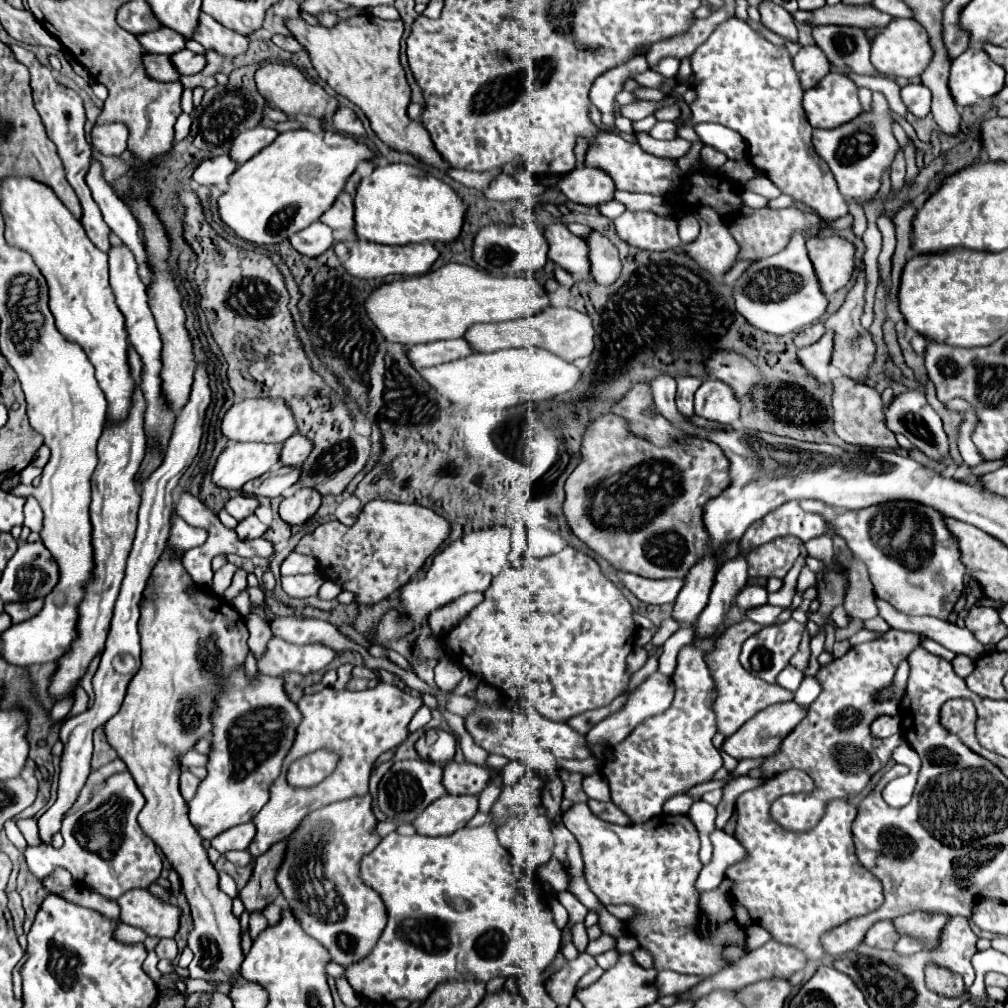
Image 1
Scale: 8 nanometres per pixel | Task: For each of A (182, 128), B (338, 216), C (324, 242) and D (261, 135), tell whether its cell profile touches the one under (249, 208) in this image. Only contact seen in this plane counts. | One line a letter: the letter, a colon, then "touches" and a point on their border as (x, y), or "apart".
A: apart
B: touches (332, 205)
C: touches (304, 227)
D: touches (261, 150)

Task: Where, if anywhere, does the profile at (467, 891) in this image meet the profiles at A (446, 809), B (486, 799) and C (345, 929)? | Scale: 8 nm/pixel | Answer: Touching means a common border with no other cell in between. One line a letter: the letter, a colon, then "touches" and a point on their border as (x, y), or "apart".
A: touches (440, 835)
B: touches (497, 798)
C: touches (377, 895)

